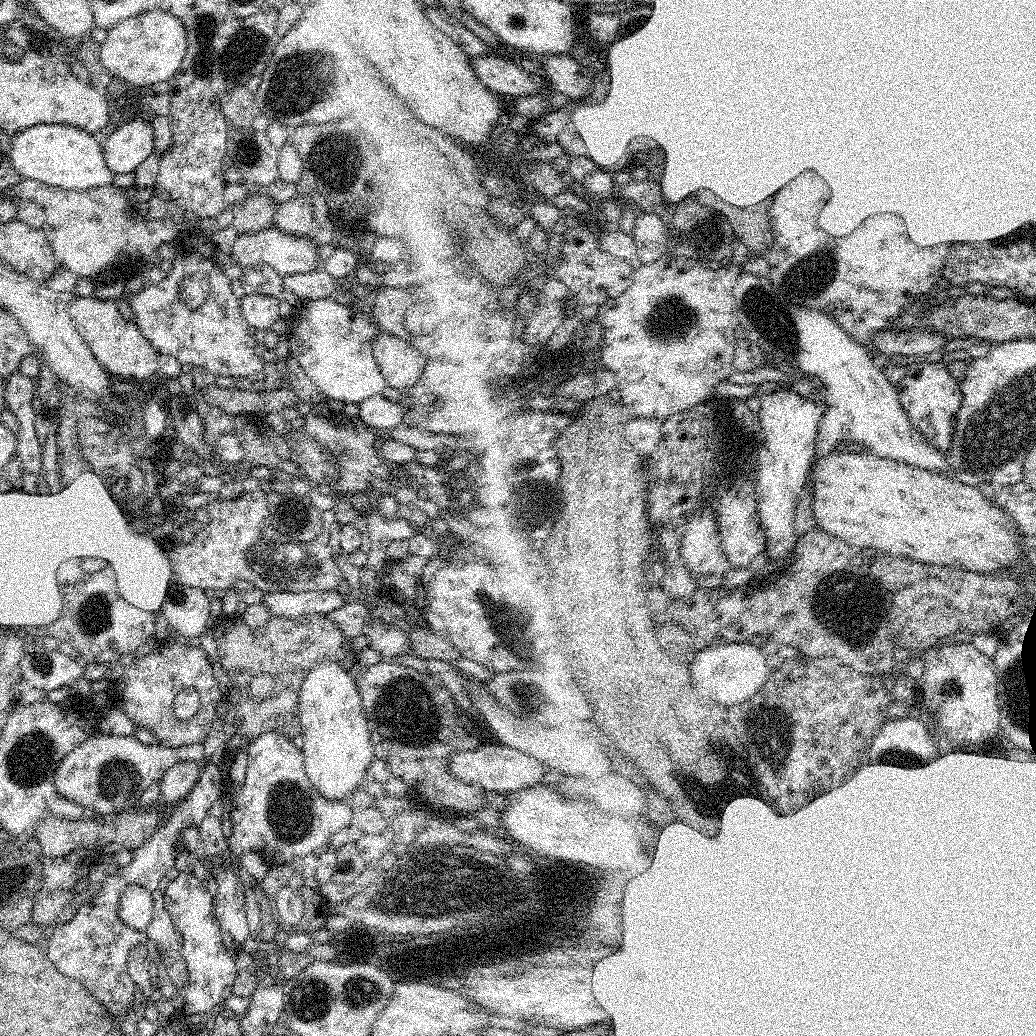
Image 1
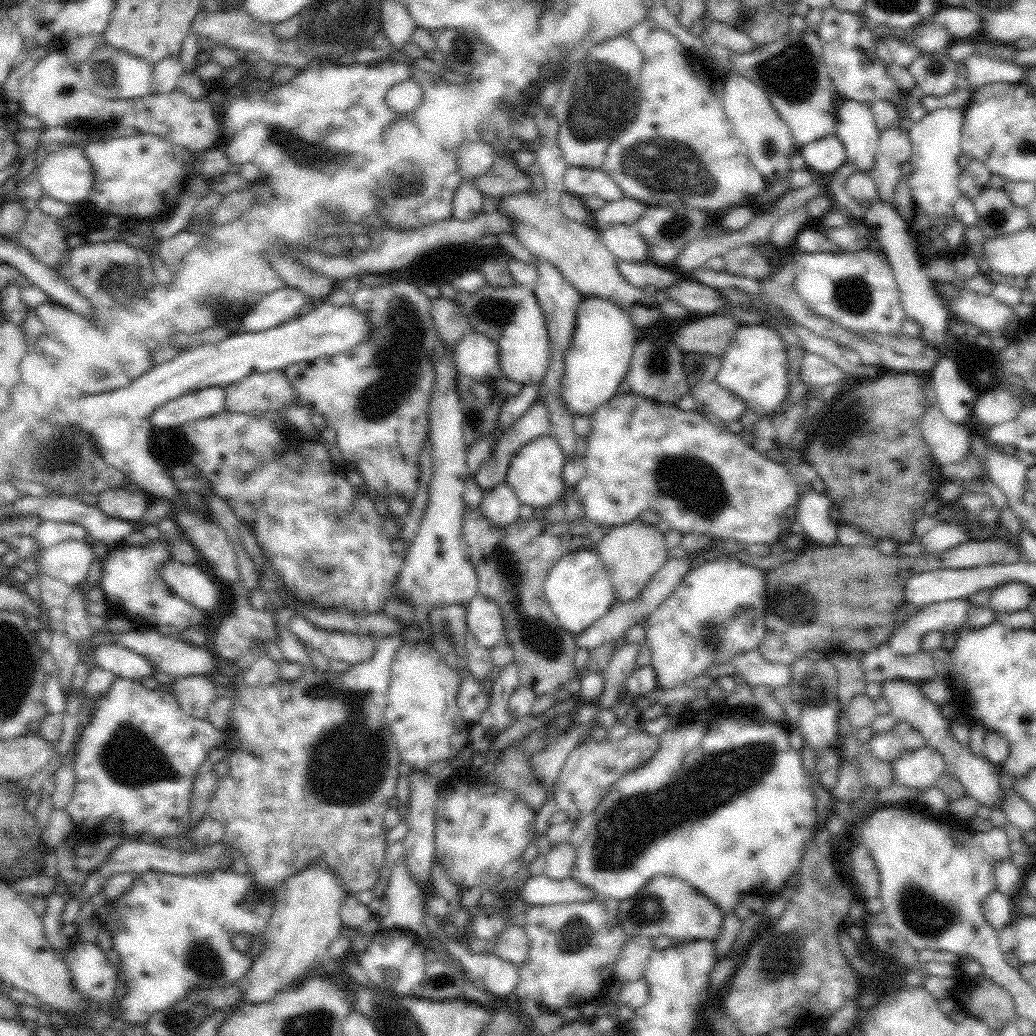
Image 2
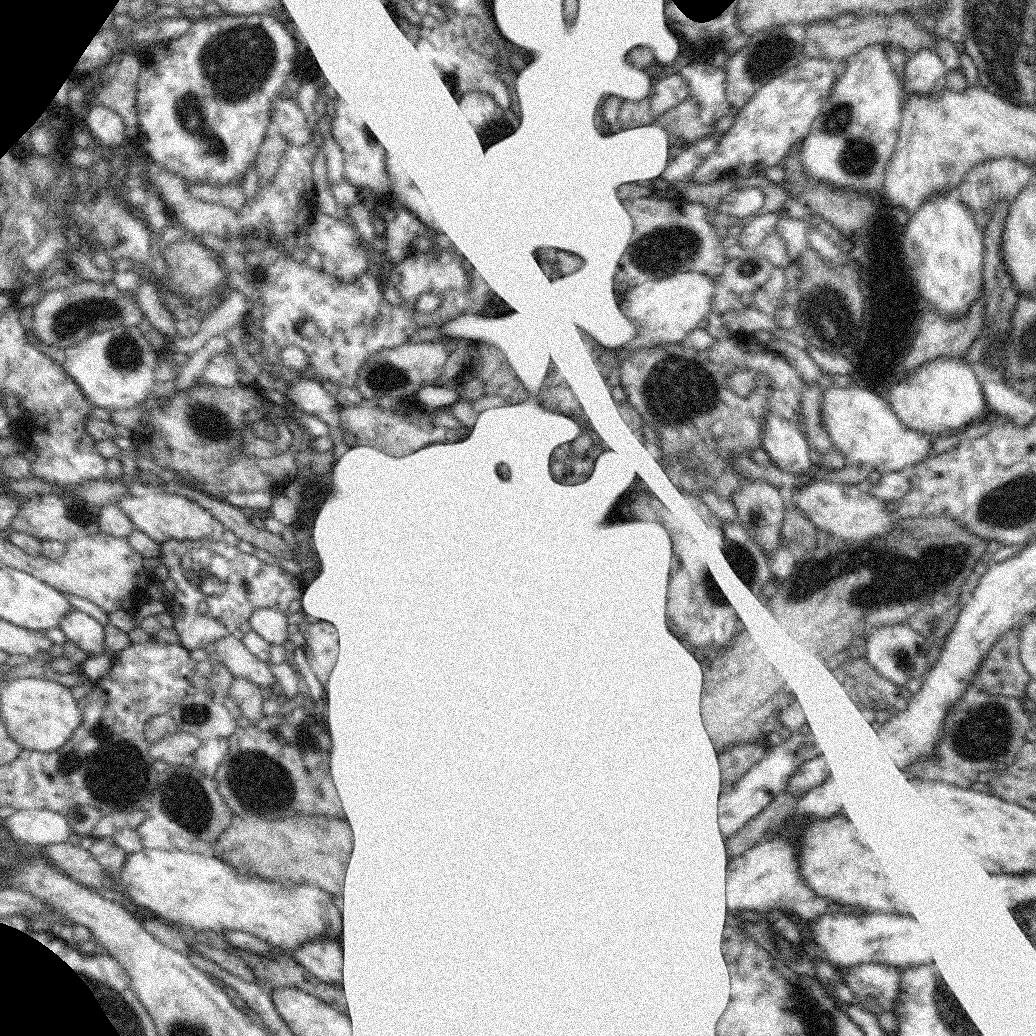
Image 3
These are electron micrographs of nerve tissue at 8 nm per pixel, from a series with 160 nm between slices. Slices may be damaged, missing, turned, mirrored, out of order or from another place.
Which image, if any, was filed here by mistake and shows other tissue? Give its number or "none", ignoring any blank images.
2

